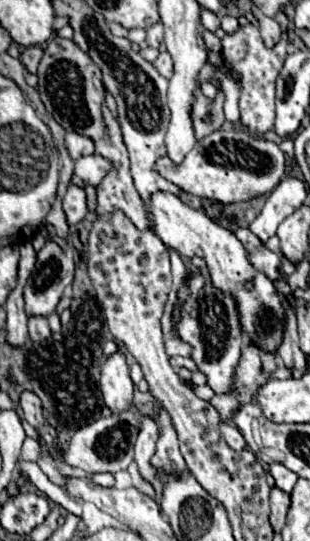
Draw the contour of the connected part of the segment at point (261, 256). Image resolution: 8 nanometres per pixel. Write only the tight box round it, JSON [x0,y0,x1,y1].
[235,227,281,277]

